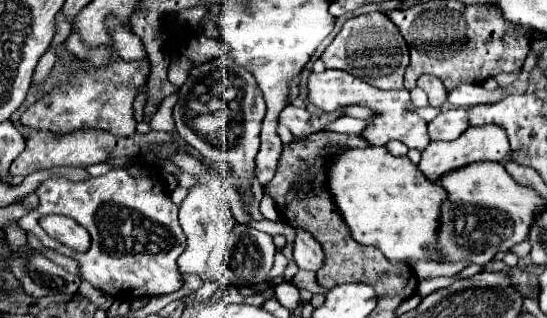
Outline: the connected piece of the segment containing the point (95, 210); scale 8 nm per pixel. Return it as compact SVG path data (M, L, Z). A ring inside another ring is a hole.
M111 170L105 176L89 178L85 182L53 176L37 188L37 196L39 206L17 220L21 230L25 234L35 234L45 248L75 258L83 278L103 294L133 302L143 296L151 298L177 292L183 286L177 258L185 250L187 238L179 226L179 206L173 204L159 176L131 178L125 170ZM47 214L69 216L85 226L93 238L93 246L87 252L75 252L51 238L39 226L41 216Z

